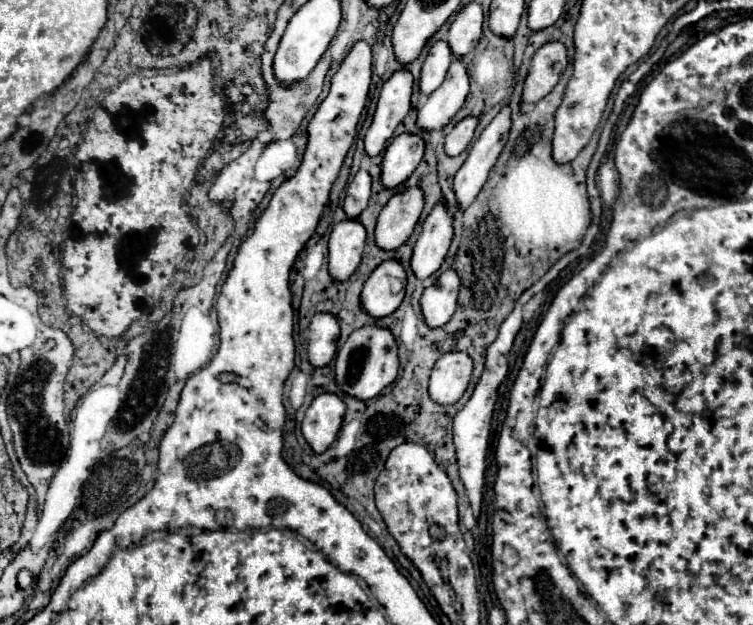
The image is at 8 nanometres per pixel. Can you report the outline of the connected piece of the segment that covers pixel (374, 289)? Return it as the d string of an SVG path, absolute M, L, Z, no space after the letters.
M397 260L383 262L373 270L361 292L361 306L373 318L393 314L405 296L405 270Z

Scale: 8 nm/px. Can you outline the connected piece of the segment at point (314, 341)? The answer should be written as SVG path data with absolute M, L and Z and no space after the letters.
M315 314L309 328L311 328L309 346L307 346L309 364L315 368L323 368L335 358L339 322L331 314Z

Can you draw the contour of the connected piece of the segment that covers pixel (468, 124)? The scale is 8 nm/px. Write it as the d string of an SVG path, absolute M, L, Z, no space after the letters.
M477 118L461 120L445 138L445 154L447 156L459 156L471 144L475 126L477 126Z

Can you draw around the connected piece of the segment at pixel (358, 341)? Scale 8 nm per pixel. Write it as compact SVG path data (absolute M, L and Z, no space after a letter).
M363 326L355 330L341 346L335 358L335 382L345 394L357 400L375 398L385 386L389 386L397 378L397 370L399 370L399 356L395 336L389 330L377 326Z

